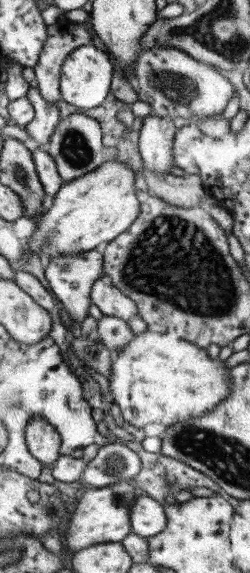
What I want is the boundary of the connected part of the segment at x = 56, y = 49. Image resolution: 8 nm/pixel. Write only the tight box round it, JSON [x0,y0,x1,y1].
[32,20,91,104]

